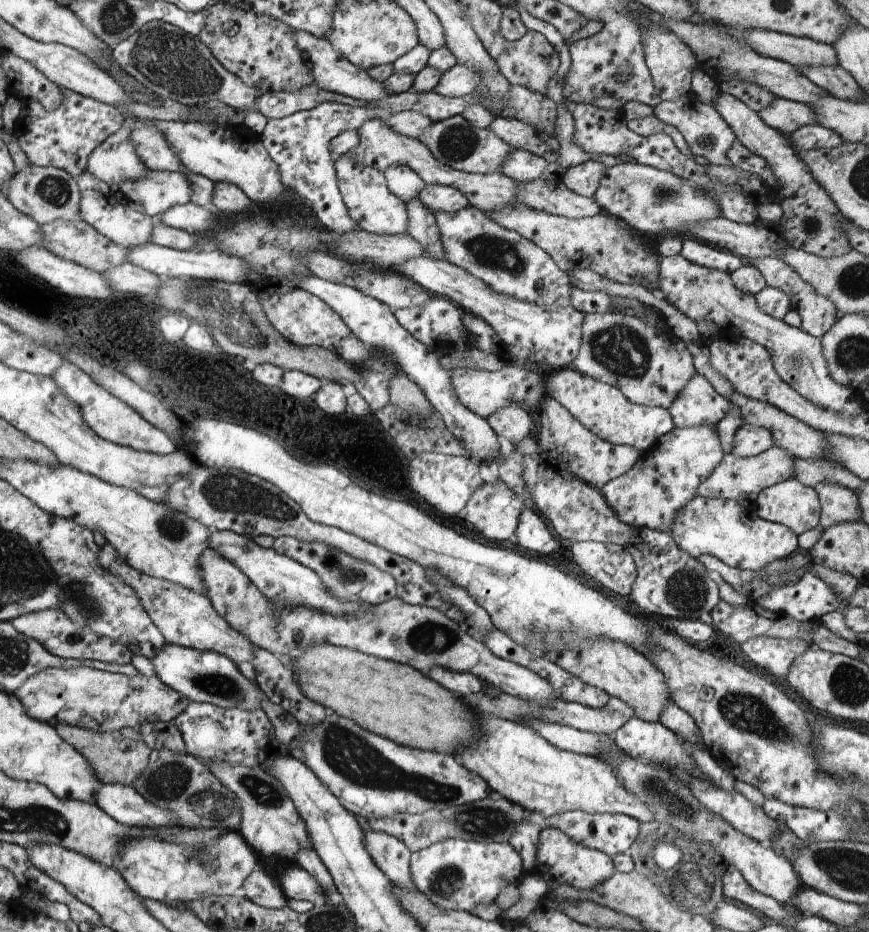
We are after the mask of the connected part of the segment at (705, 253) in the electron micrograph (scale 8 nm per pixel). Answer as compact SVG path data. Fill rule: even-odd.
M683 238L681 255L706 268L721 270L732 274L738 270L744 262L740 256L734 256L733 252L721 249L715 245L706 244L704 241Z

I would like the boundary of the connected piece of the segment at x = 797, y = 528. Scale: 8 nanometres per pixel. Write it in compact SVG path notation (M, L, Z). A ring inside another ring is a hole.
M790 477L788 480L759 492L751 512L761 519L783 524L790 528L796 536L800 536L819 525L819 518L821 517L820 498L814 487L804 486L794 477Z

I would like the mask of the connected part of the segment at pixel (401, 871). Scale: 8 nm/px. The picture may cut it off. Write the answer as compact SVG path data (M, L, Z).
M363 830L364 846L376 866L400 888L414 890L411 873L411 849L399 837L384 831Z

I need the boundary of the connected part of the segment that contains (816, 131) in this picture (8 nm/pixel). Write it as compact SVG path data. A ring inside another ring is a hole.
M818 123L802 126L790 136L792 144L797 151L808 152L809 150L827 150L840 146L844 141L836 132L830 132Z

